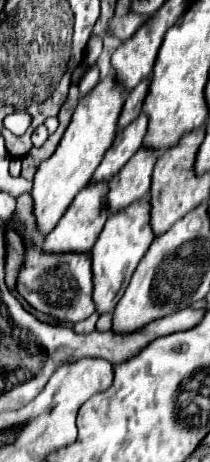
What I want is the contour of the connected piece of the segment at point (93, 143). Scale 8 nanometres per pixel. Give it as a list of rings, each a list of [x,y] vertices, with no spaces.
[[[105,77],[103,81],[99,81],[93,91],[79,99],[73,119],[65,135],[61,137],[55,153],[37,167],[31,197],[33,197],[33,215],[37,217],[37,229],[41,235],[53,231],[53,227],[63,217],[75,195],[91,181],[93,171],[97,169],[105,151],[111,147],[115,139],[117,117],[121,113],[123,101],[125,101],[123,87],[119,87],[119,83],[115,83],[113,77]]]

